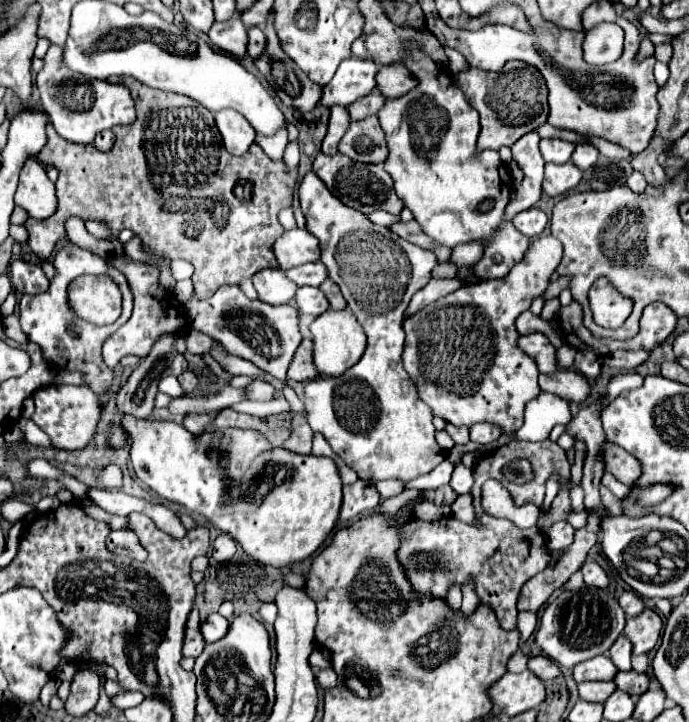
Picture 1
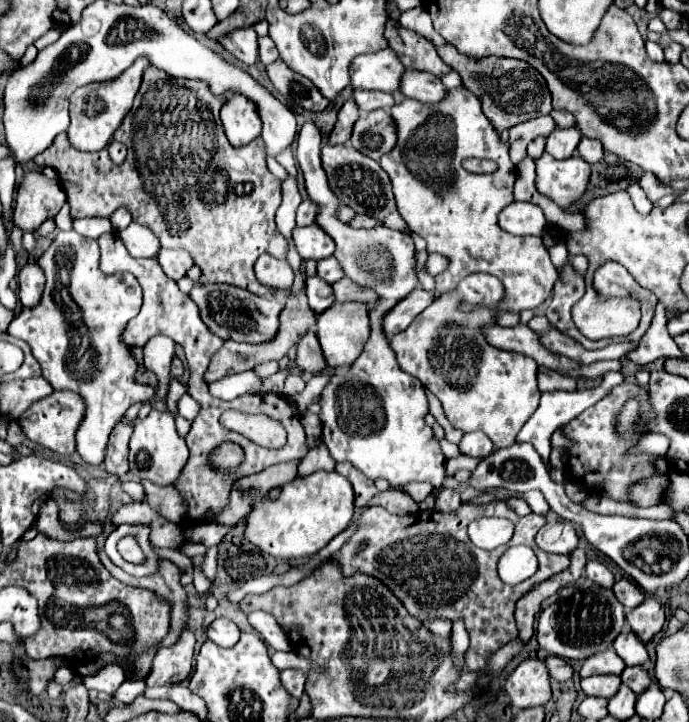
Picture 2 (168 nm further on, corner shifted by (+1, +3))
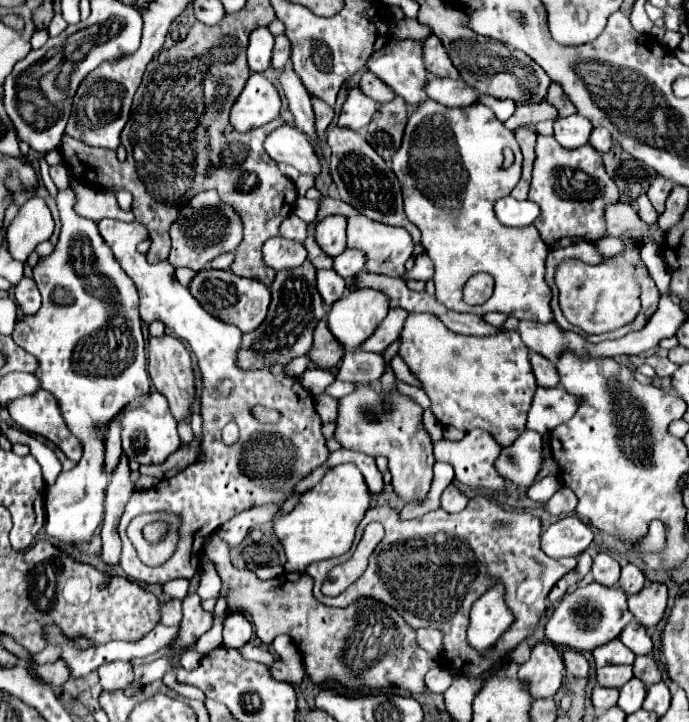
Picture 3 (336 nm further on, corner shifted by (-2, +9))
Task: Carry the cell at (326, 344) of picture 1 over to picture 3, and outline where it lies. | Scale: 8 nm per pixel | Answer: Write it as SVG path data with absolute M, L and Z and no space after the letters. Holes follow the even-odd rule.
M358 289L340 297L328 313L328 329L344 345L358 349L388 313L388 297L376 289Z

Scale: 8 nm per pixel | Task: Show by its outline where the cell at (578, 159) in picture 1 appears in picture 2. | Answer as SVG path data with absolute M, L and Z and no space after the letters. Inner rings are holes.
M583 137L579 147L577 147L577 153L587 161L587 163L597 163L603 159L603 145L601 141L597 139L589 139L589 137Z

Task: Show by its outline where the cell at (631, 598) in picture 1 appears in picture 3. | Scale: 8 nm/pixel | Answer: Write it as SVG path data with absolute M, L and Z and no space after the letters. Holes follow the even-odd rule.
M636 565L622 567L622 575L620 575L620 581L618 581L618 587L624 589L626 595L640 593L642 587L644 587L644 573Z

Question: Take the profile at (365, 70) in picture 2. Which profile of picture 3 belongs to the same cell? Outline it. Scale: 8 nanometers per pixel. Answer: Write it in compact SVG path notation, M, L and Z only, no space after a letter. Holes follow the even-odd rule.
M394 41L384 45L366 67L380 77L396 95L406 99L408 105L416 105L426 99L426 67L422 61L420 41Z

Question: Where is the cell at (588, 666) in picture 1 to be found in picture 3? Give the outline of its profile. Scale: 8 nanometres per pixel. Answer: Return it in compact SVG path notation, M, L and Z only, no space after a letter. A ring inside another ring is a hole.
M616 639L610 641L608 645L600 645L598 649L594 649L592 657L596 667L604 667L604 665L632 665L636 655L620 639Z

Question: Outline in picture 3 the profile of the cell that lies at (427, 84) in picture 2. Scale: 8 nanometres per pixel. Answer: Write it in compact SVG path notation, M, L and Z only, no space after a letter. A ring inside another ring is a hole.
M434 77L428 81L426 93L430 99L434 99L446 107L466 107L478 99L476 91L470 85L466 85L462 79Z

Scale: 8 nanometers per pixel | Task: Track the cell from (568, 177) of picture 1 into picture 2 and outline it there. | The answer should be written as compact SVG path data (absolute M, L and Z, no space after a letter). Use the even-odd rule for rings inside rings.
M543 153L535 163L537 191L555 201L559 207L571 207L587 193L591 165L579 155L557 161L549 153Z

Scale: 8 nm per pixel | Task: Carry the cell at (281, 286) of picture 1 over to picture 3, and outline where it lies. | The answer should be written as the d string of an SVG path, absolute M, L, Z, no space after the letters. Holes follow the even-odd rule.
M272 237L264 243L262 255L268 267L280 271L280 269L294 269L302 265L306 259L306 249L304 245L288 241L284 237Z

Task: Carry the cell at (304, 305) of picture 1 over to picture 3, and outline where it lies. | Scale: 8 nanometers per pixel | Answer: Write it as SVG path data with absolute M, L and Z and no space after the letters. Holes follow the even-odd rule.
M322 269L316 273L316 285L318 285L318 291L324 299L324 303L330 307L338 297L344 295L346 291L346 281L334 273L334 269Z

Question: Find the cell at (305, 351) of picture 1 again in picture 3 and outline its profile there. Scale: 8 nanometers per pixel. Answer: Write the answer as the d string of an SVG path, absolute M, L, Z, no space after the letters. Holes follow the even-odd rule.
M322 319L316 329L314 329L314 341L312 341L312 349L308 351L310 361L320 367L320 369L332 369L340 357L342 357L344 349L340 347L340 343L332 337L326 321Z

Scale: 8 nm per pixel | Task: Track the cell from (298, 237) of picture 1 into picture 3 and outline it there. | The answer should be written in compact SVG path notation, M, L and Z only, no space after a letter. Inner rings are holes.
M324 217L314 227L314 239L318 247L330 257L340 255L346 249L346 217Z

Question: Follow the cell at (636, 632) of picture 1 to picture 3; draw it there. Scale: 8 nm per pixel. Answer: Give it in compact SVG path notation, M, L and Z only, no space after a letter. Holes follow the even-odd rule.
M648 583L640 593L628 597L628 607L636 621L646 629L654 629L666 613L668 587L664 583Z

